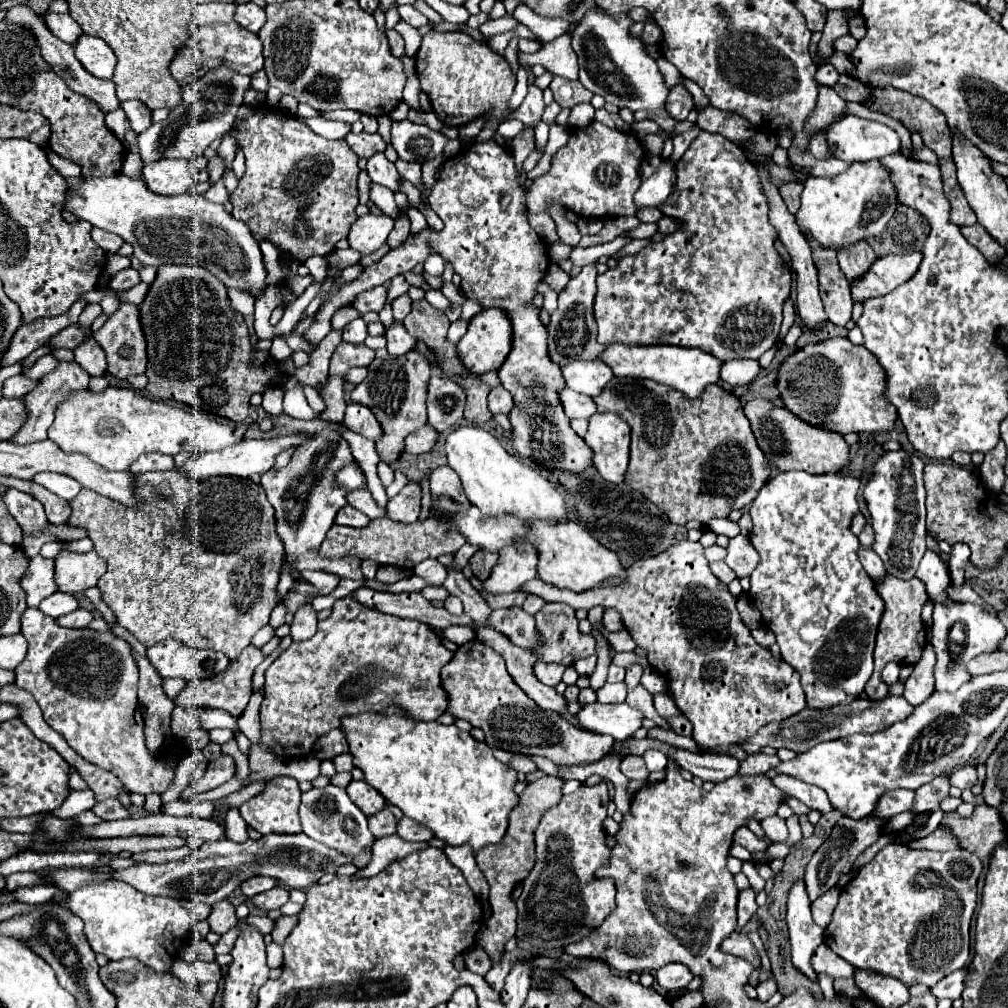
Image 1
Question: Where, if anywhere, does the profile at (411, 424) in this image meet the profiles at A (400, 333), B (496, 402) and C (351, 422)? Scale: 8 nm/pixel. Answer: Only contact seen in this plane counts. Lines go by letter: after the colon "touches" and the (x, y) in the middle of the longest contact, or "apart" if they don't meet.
A: touches (402, 355)
B: apart
C: touches (373, 415)

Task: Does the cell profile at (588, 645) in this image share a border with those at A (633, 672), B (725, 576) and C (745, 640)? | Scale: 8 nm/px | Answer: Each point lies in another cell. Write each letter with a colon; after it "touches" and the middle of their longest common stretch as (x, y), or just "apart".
A: apart
B: apart
C: touches (562, 602)

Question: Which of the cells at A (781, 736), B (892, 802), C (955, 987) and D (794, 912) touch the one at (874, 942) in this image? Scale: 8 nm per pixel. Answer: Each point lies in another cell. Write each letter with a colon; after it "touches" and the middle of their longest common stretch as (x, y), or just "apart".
A: apart
B: apart
C: touches (947, 975)
D: touches (822, 936)

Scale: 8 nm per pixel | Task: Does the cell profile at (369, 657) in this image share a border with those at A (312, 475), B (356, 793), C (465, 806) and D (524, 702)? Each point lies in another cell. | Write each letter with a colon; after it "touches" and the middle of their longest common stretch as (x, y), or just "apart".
A: apart
B: apart
C: touches (387, 706)
D: touches (442, 681)

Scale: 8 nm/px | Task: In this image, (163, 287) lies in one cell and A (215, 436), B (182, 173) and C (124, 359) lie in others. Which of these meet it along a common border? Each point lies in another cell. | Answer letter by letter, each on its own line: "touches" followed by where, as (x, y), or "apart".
A: touches (213, 416)
B: apart
C: touches (145, 338)

